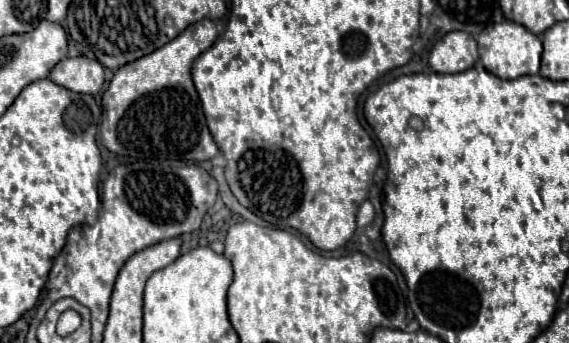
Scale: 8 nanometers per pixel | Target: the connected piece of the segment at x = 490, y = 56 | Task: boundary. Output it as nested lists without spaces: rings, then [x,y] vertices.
[[[503,20],[500,23],[489,24],[489,27],[481,31],[477,45],[485,69],[501,79],[517,79],[521,75],[535,75],[539,71],[543,51],[541,39],[515,21]]]

